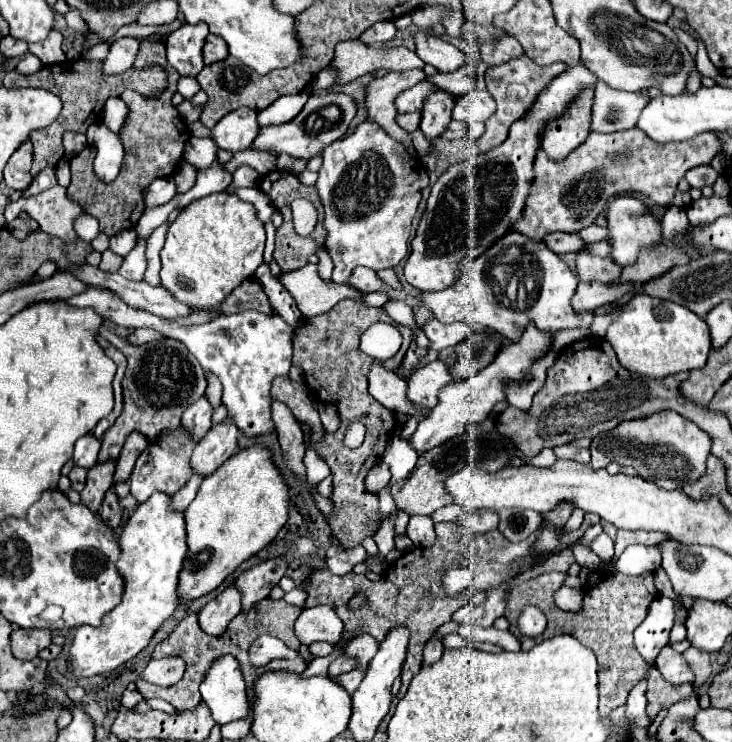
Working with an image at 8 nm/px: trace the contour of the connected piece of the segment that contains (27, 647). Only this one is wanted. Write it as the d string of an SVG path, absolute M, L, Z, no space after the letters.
M14 629L12 631L12 655L22 661L30 661L38 651L52 643L52 633L48 629Z

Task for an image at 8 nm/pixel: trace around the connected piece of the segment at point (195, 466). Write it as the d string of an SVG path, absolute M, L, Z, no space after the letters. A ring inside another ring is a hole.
M224 419L220 425L212 425L212 429L206 433L206 437L192 451L192 471L194 471L194 475L208 477L228 457L232 457L236 453L238 435L240 433L230 419L228 421Z

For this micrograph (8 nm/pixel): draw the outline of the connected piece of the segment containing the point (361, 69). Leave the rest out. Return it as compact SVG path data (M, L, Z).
M360 39L342 41L336 45L332 67L336 69L336 83L344 85L362 77L366 73L388 69L388 71L406 71L414 67L424 67L424 61L404 47L398 49L374 49L364 45Z

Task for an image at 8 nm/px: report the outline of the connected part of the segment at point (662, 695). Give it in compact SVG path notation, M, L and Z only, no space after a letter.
M544 573L544 575L538 575L534 579L520 583L510 593L506 619L510 621L510 625L516 625L516 617L520 615L520 609L524 609L524 605L536 605L538 609L544 609L544 615L548 617L546 631L538 637L540 641L568 633L568 635L574 635L582 645L586 645L594 651L594 655L598 659L598 679L600 679L598 691L600 691L600 715L602 717L606 717L612 709L624 705L628 691L640 679L644 679L644 675L648 675L646 697L648 697L647 713L651 720L650 723L655 722L662 709L670 709L674 703L684 701L692 695L692 685L678 685L678 687L668 685L660 677L658 669L648 667L648 663L642 659L642 655L634 647L632 633L638 627L638 623L646 619L648 607L658 595L656 587L654 587L652 573L644 573L638 577L630 577L630 575L622 575L622 573L602 573L602 581L596 587L584 591L584 611L576 613L576 615L556 609L556 605L552 603L552 593L556 589L558 587L552 587L552 573Z

